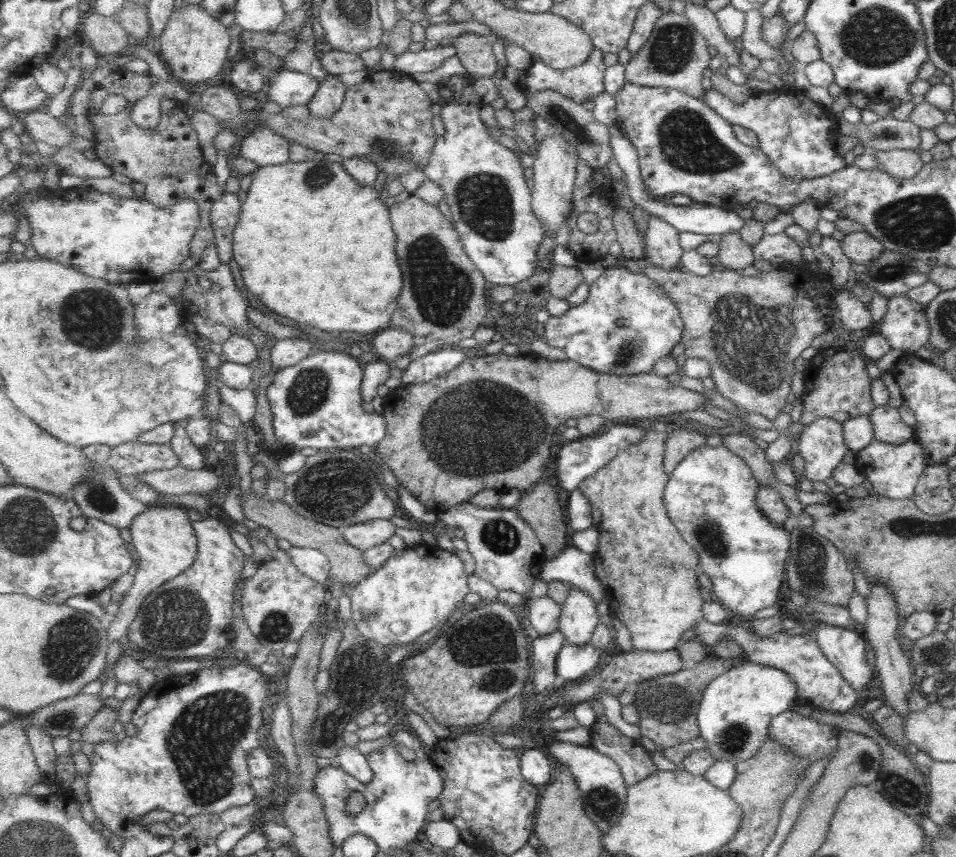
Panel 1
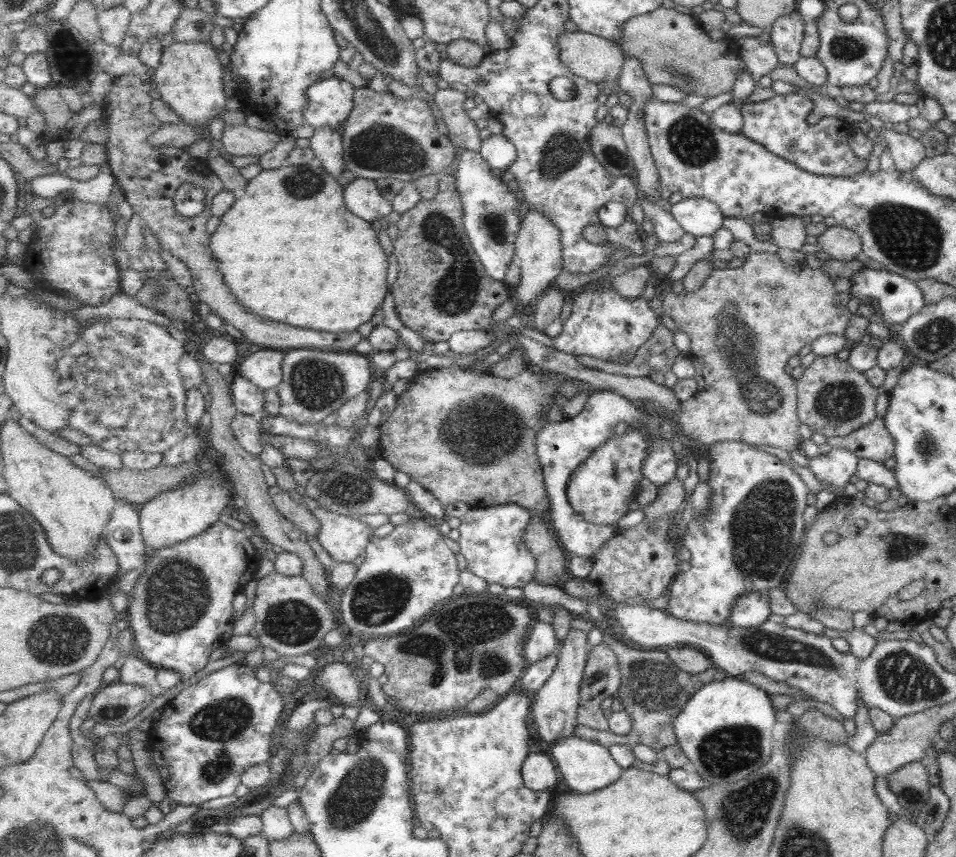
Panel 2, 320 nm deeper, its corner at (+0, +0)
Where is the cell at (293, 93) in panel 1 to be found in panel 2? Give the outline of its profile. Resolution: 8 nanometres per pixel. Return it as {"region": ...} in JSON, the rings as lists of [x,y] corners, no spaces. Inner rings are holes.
{"region":[[[331,77],[315,83],[307,91],[304,121],[317,129],[338,129],[354,108],[355,86],[346,80]]]}

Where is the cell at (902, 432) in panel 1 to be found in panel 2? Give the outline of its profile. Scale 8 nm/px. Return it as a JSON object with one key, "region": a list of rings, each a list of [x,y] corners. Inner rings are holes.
{"region":[[[875,417],[871,422],[840,437],[826,437],[831,448],[844,448],[859,458],[883,463],[892,457],[893,441],[884,427],[883,419]]]}

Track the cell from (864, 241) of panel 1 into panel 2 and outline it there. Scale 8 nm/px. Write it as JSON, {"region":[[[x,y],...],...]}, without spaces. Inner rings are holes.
{"region":[[[829,226],[816,236],[821,251],[837,261],[851,261],[861,252],[860,237],[846,228]]]}

